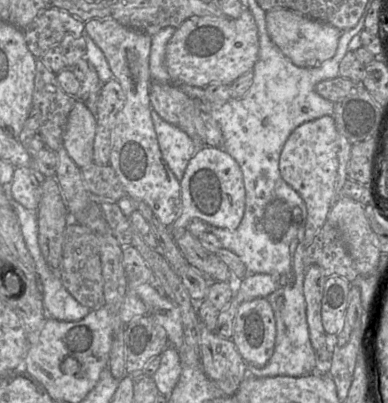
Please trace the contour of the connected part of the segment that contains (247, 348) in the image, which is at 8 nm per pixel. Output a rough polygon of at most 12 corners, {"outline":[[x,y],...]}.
{"outline":[[267,298],[239,304],[232,341],[265,366],[276,342]]}

